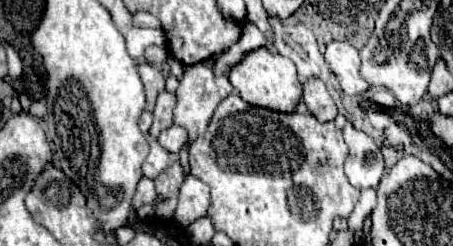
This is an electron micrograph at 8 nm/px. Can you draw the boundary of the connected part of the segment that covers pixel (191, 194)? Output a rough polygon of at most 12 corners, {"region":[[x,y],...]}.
{"region":[[189,175],[173,219],[189,227],[209,209],[209,187]]}

